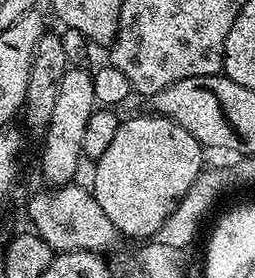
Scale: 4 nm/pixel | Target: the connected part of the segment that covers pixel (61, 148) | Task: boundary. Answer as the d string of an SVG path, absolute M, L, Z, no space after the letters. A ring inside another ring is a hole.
M69 67L65 75L61 75L61 87L57 87L57 100L53 106L53 119L49 119L47 133L41 138L43 154L39 157L39 169L48 181L48 186L70 185L76 180L75 172L78 171L79 161L83 157L81 142L85 136L85 127L89 123L89 115L93 115L96 108L91 73Z

